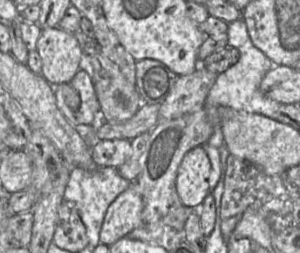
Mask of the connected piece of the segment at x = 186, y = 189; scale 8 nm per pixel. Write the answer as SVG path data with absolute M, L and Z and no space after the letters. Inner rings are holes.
M202 146L188 151L178 168L176 191L182 204L199 209L210 193L211 162Z

